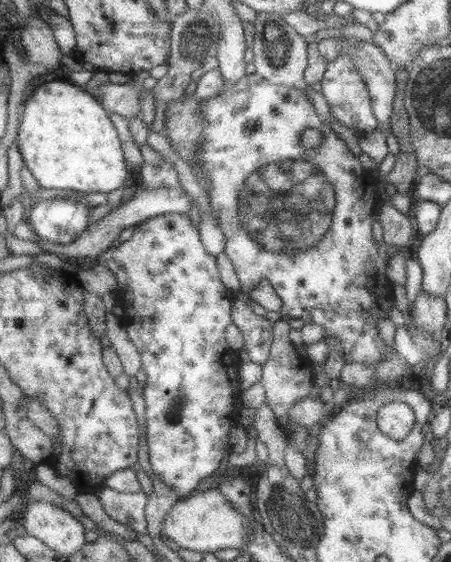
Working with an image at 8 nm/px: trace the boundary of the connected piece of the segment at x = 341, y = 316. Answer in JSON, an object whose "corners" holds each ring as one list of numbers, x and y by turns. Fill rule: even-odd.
{"corners":[[256,72,248,76,249,84,239,92,223,92,223,94,208,98,203,101,203,107,199,107,199,116,203,114,207,120,207,130,203,131,203,143,199,147,199,158,201,158,201,168,203,172,207,172,207,176,211,178,211,198,213,198,213,208,215,208,215,216,219,216,219,224,223,226,223,232,227,234,226,254,230,259,236,275,238,276,241,291,239,296,243,296,248,302,248,306,255,310,256,314,267,315,271,318,274,324,278,322,278,317,289,316,291,318,300,318,304,323,314,323,325,329,326,343,328,338,332,340,340,340,345,350,345,362,357,361,359,363,369,363,369,365,379,366,379,359,383,359,383,351,385,351,385,343,379,336,379,319,387,318,391,305,394,304,393,287,394,285,386,278,385,271,389,264,391,256,387,256,384,247,376,244,373,240,373,220,369,214,377,212,379,196,376,188,379,188,379,176,373,175,370,170,365,170,359,162,357,149,350,145,342,134,338,133,337,128,331,126,325,120,319,118,319,114,315,112,313,102,309,100,303,90,293,88,287,85,275,85,264,80],[309,128,317,128,321,130,325,136,325,141,317,148,307,149,303,145,303,132],[263,280,267,280,274,288,278,297,281,299,282,308,278,314,267,314,261,304,247,299,243,293,249,293,254,288,257,288]]}

